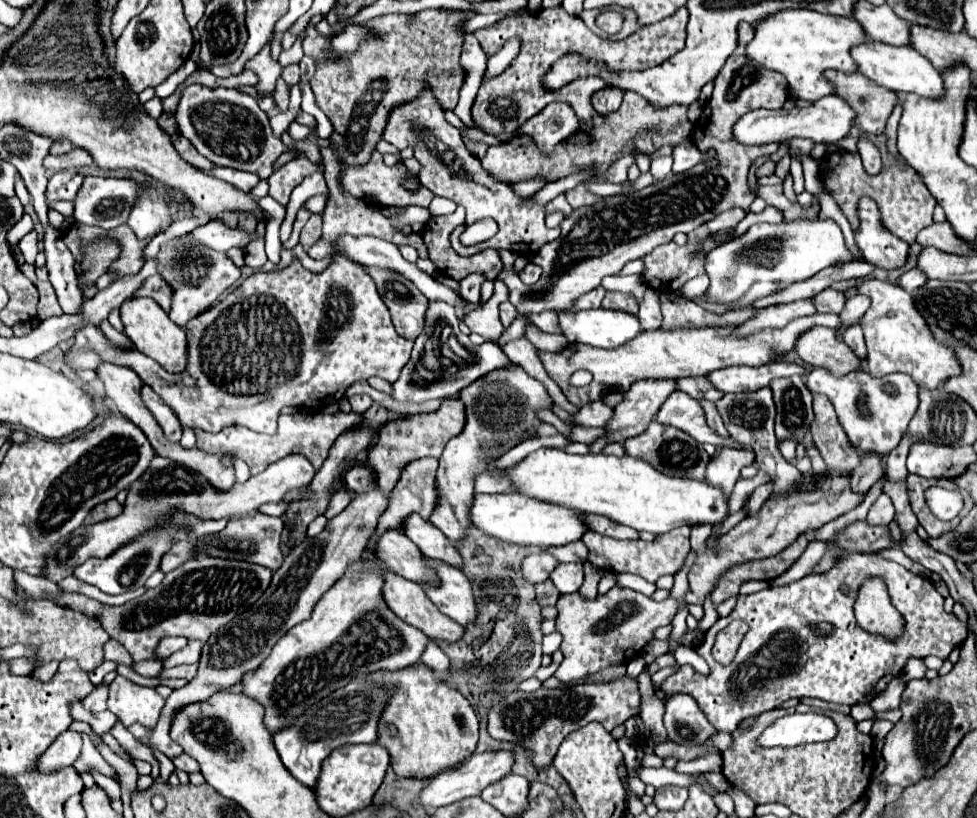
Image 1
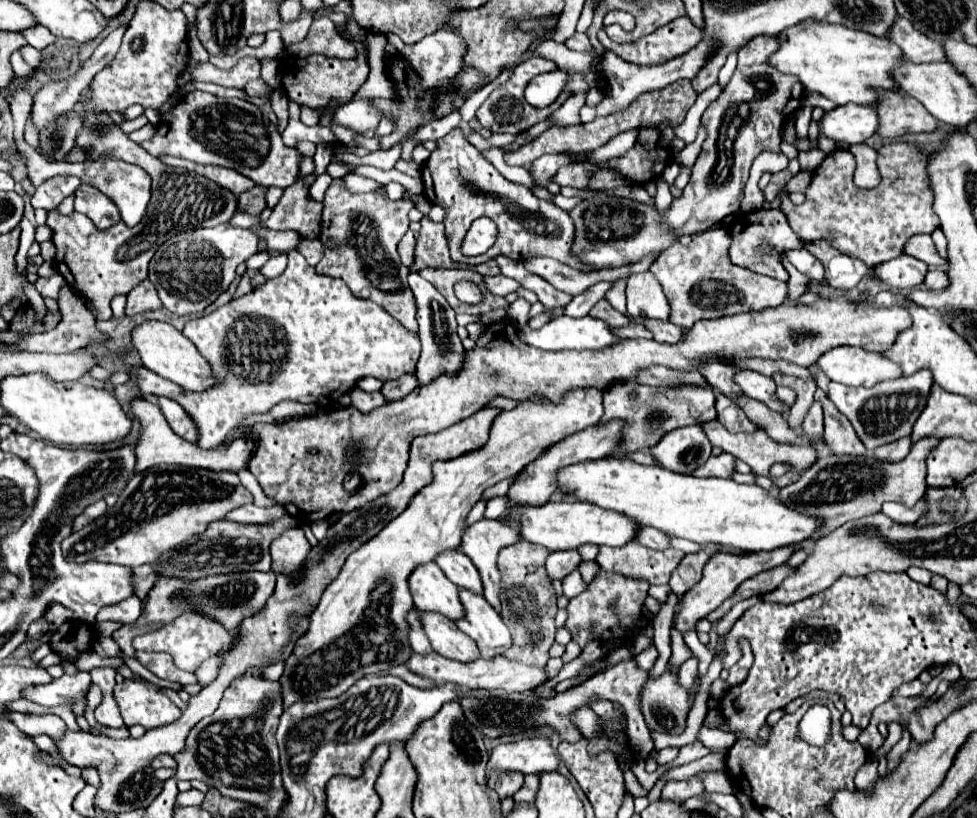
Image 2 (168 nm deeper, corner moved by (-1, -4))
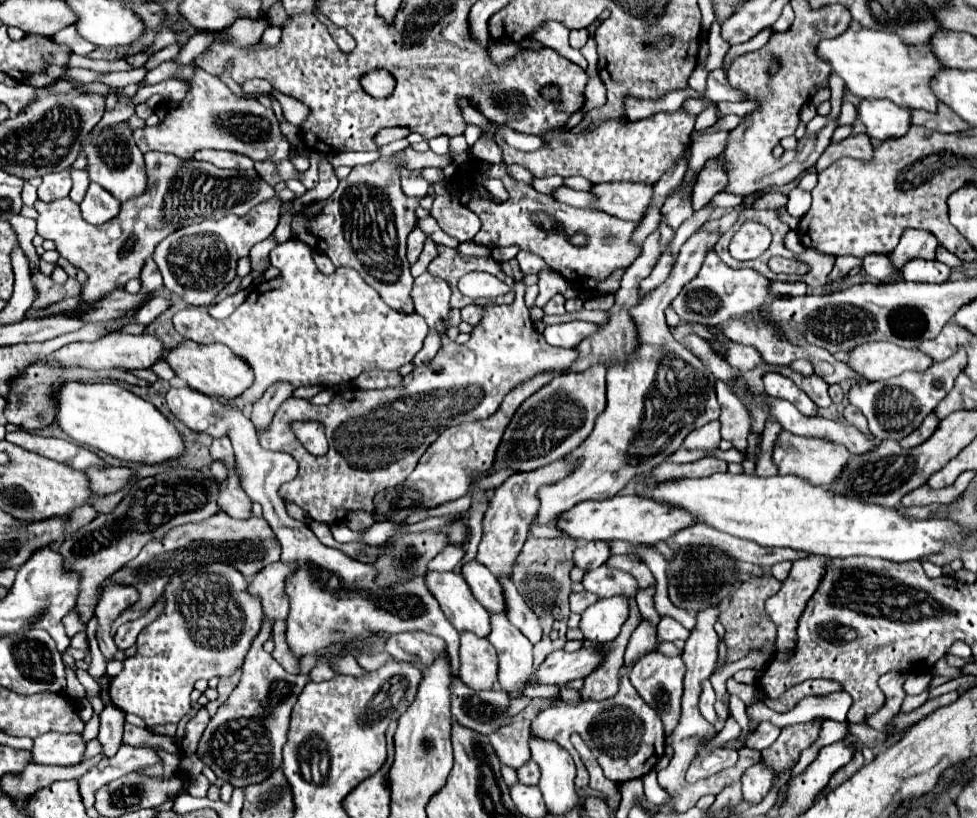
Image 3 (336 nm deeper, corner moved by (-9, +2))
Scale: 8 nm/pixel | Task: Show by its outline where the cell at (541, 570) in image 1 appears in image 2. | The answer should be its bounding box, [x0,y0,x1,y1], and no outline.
[545,551,581,579]

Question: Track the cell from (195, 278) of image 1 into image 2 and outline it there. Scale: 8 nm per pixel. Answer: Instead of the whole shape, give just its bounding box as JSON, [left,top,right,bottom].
[149,223,259,315]

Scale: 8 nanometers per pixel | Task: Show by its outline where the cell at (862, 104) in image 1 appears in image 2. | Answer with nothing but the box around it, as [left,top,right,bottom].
[875,89,937,139]

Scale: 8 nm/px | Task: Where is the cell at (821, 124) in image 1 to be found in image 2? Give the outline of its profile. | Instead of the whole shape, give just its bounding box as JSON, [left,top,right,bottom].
[819,103,877,143]

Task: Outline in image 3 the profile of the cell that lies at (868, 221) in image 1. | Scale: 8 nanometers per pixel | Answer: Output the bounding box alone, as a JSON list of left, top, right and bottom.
[901,259,951,283]

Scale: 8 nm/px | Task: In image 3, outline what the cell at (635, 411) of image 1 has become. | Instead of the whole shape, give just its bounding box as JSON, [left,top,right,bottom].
[477,459,571,577]

